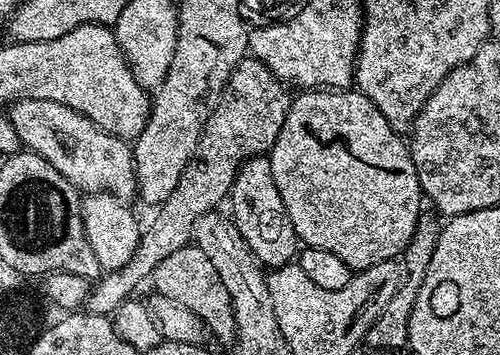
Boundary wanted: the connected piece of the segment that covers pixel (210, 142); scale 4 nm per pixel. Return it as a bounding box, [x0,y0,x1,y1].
[87,55,290,315]

